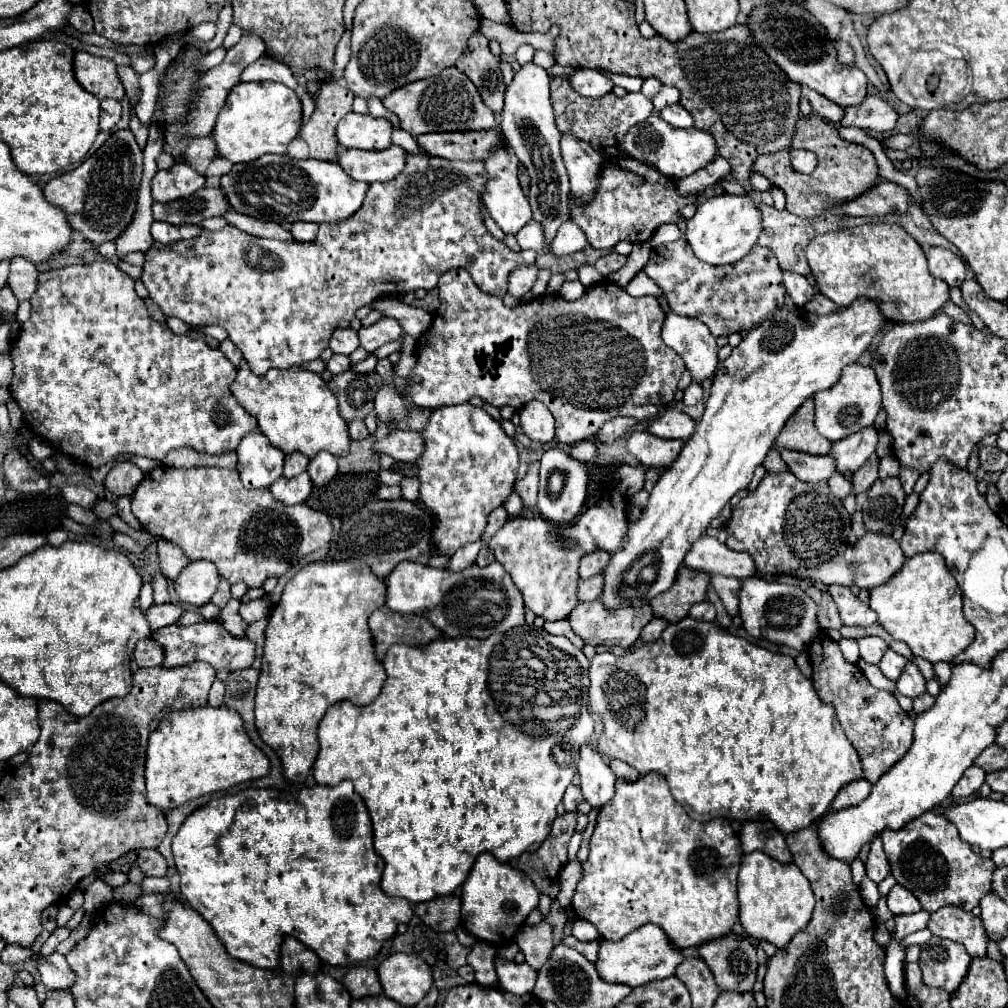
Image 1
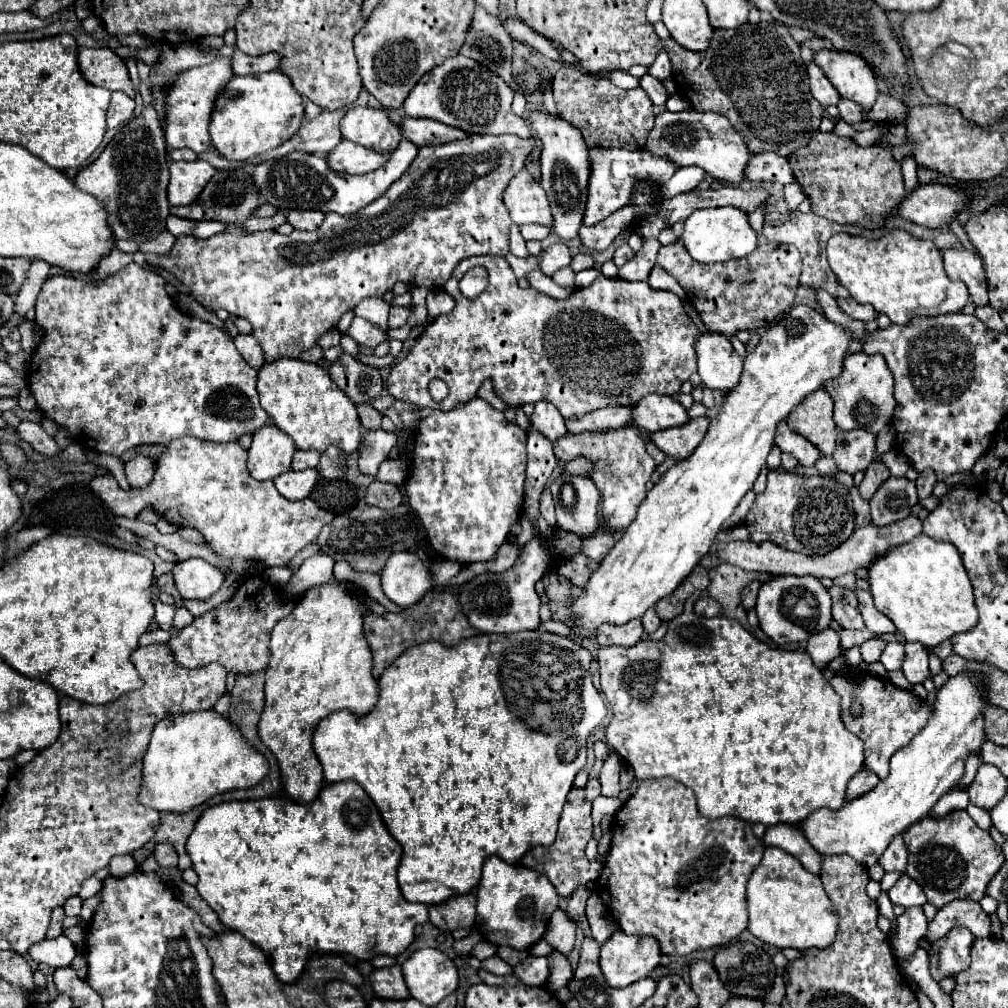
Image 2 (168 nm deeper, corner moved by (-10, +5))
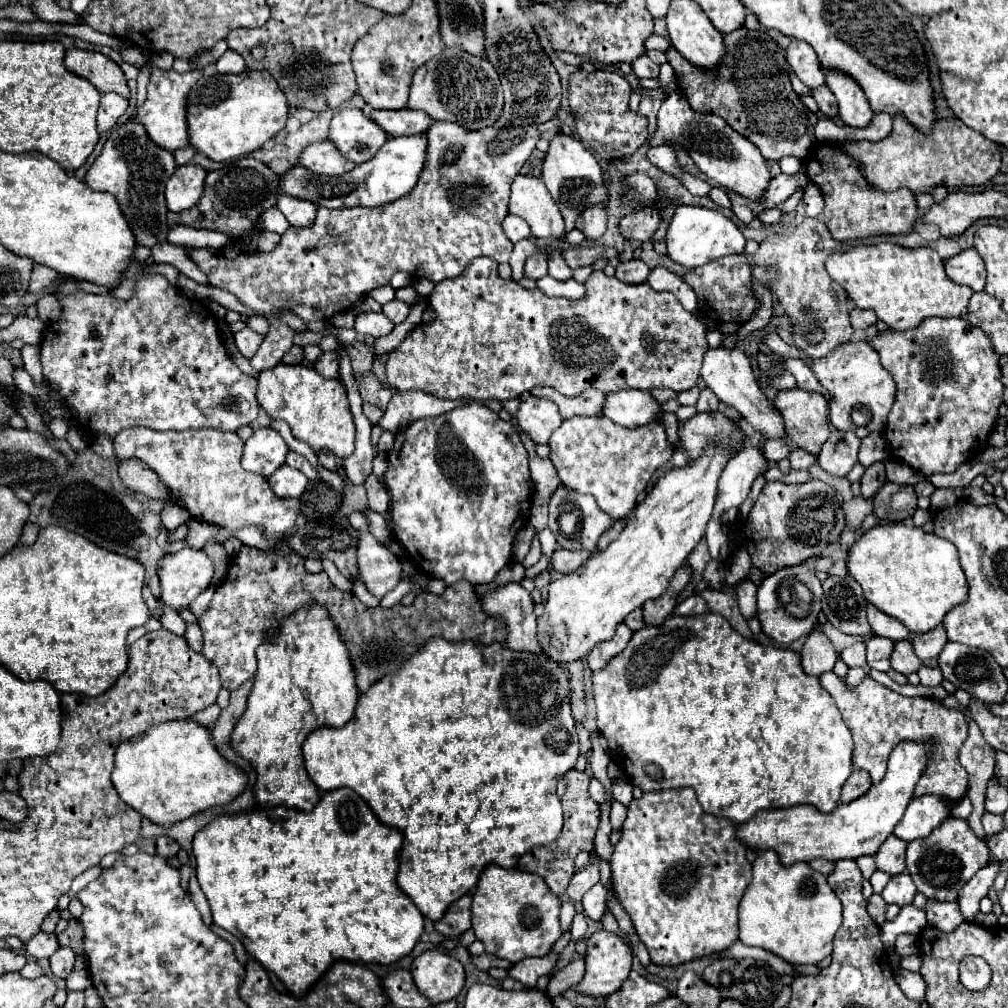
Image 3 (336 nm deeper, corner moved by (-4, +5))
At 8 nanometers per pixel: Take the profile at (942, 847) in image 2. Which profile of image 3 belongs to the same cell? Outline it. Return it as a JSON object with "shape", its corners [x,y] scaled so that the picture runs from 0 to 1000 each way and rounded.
{"shape":[[[944,809],[938,811],[933,816],[933,820],[929,820],[921,830],[903,834],[901,842],[899,842],[899,864],[903,866],[911,884],[917,886],[925,894],[948,894],[952,882],[966,870],[968,864],[972,864],[980,856],[982,856],[982,842],[980,842],[978,834],[966,828],[966,824],[964,824],[964,820],[960,818],[958,813],[950,813],[950,811],[944,811]]]}

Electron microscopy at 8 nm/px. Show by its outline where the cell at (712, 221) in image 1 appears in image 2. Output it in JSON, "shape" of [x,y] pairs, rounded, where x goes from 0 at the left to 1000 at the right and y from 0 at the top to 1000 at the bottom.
{"shape":[[[726,205],[710,207],[692,207],[681,219],[675,233],[681,249],[688,259],[694,261],[712,261],[722,257],[736,257],[750,247],[750,231],[742,221],[742,213]]]}

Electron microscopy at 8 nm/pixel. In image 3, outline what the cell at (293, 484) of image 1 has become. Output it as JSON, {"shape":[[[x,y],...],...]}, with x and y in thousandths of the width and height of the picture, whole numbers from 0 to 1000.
{"shape":[[[280,461],[266,473],[266,479],[276,493],[298,493],[306,481],[306,475],[300,467]]]}

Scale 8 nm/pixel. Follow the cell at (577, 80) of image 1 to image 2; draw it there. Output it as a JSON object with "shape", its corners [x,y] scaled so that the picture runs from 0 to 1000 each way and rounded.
{"shape":[[[609,70],[609,72],[603,72],[603,76],[615,88],[631,88],[631,86],[635,86],[635,76],[627,76],[623,70]]]}

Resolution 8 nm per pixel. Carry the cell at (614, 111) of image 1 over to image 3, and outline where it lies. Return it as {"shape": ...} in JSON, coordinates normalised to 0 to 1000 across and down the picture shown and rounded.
{"shape":[[[573,68],[567,72],[563,82],[563,102],[569,118],[571,134],[577,142],[587,148],[593,156],[607,160],[617,154],[627,154],[633,150],[643,136],[643,120],[639,114],[623,106],[627,94],[627,84],[609,70],[591,68],[587,72]]]}

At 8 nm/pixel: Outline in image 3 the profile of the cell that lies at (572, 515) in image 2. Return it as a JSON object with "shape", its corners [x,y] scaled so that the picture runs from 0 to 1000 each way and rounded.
{"shape":[[[556,481],[548,493],[546,493],[546,515],[544,515],[544,523],[548,525],[548,529],[552,531],[552,537],[558,545],[581,545],[581,547],[589,547],[591,539],[595,535],[595,531],[607,521],[607,515],[597,509],[589,497],[587,491],[577,491],[571,489],[567,485],[563,485],[562,481]]]}

